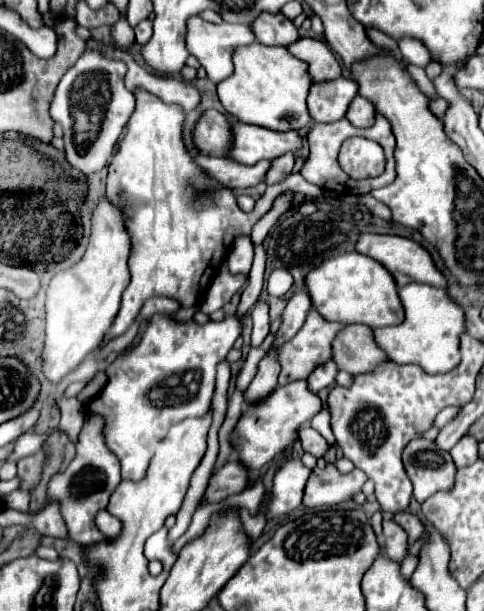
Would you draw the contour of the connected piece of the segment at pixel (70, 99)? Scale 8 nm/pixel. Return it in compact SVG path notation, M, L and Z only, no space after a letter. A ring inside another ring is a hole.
M85 50L83 56L61 78L55 98L51 102L51 118L63 126L63 142L67 162L81 170L83 176L91 176L107 166L117 150L117 142L127 126L133 110L135 96L123 86L127 66L103 58L99 52Z

